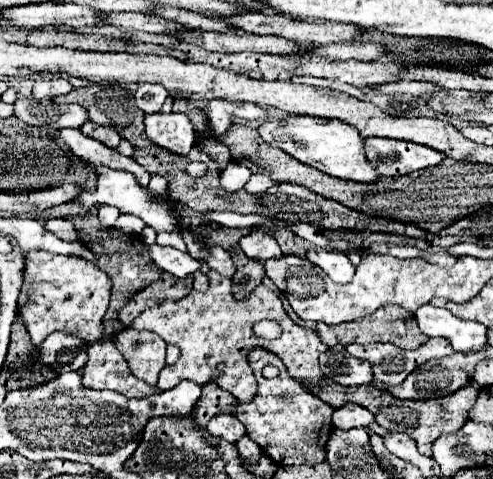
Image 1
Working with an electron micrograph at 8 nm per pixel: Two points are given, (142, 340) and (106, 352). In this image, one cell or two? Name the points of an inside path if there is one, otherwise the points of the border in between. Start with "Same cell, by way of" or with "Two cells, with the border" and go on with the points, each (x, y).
Two cells, with the border (113, 339), (113, 344), (124, 356), (132, 375), (148, 385), (157, 386)

